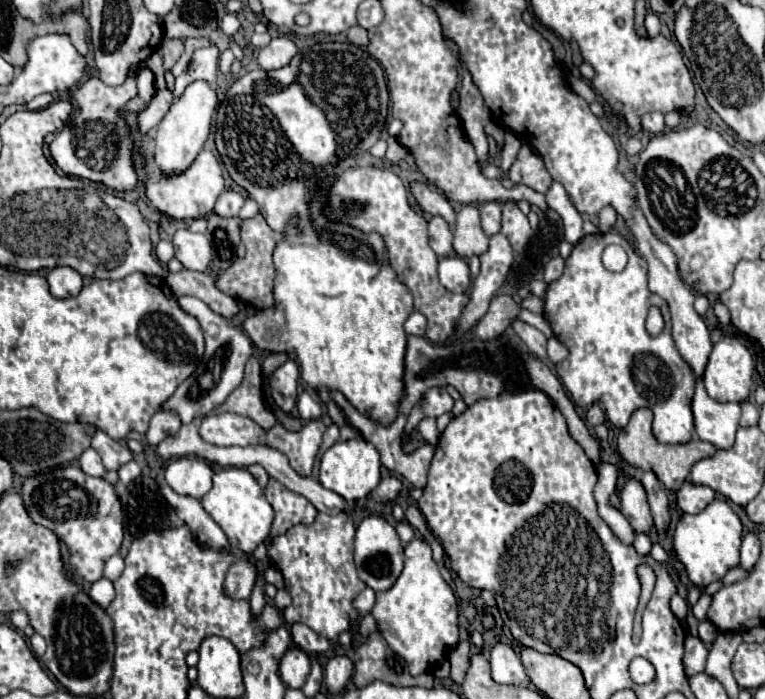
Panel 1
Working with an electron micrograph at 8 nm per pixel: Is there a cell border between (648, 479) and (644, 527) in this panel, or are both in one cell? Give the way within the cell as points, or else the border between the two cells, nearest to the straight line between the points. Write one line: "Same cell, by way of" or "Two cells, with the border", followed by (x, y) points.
Two cells, with the border (636, 477), (638, 481), (643, 485), (643, 488), (645, 489), (648, 498), (648, 505), (650, 506), (650, 511), (654, 520), (654, 530)

